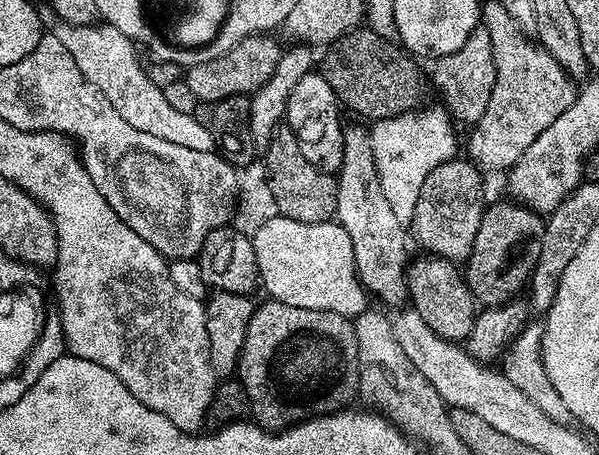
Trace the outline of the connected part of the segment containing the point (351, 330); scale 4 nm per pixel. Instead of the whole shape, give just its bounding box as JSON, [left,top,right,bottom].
[238,302,360,432]

